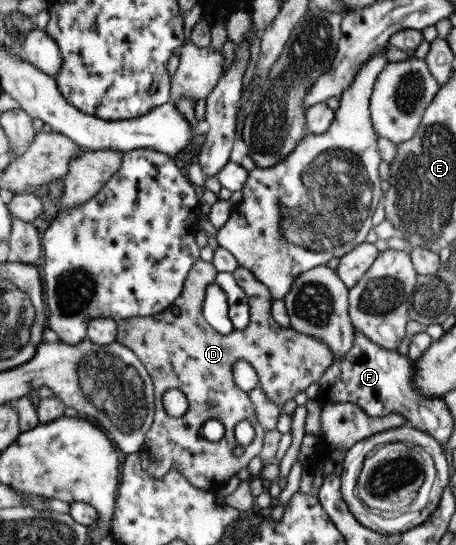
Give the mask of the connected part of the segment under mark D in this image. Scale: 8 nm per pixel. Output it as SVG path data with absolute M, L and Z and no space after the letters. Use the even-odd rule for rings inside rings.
M198 259L193 269L189 272L188 278L184 283L184 292L177 301L155 315L121 320L118 322L117 339L119 343L130 347L139 356L143 365L149 370L149 375L153 379L153 384L155 384L156 416L154 417L153 427L147 432L144 447L139 452L142 466L155 479L162 479L171 470L179 468L195 487L200 487L210 493L216 493L228 484L234 483L235 475L241 469L249 467L249 463L255 457L259 458L265 443L267 431L261 426L261 422L257 420L255 404L251 402L251 398L243 389L237 387L235 381L236 362L240 359L245 359L251 363L257 374L262 377L261 387L265 391L265 395L279 409L286 402L289 402L289 399L293 399L299 392L303 392L307 386L319 380L324 371L334 362L332 352L329 351L327 345L316 337L299 333L293 328L279 327L277 323L273 323L273 315L271 315L272 292L246 267L239 267L233 271L233 277L235 277L235 281L238 281L238 284L249 297L249 325L242 330L235 329L235 331L227 335L217 331L208 322L204 314L204 305L209 286L216 283L217 276L218 271L212 261L207 262L203 261L203 259ZM171 389L183 391L189 401L189 410L183 417L171 417L165 410L164 396ZM209 419L218 420L224 426L224 437L217 442L207 441L207 439L203 439L201 434L201 427ZM246 420L253 424L257 437L255 437L255 441L251 443L251 446L244 447L244 453L237 457L235 455L235 447L239 446L239 441L235 437L235 428L241 421Z

